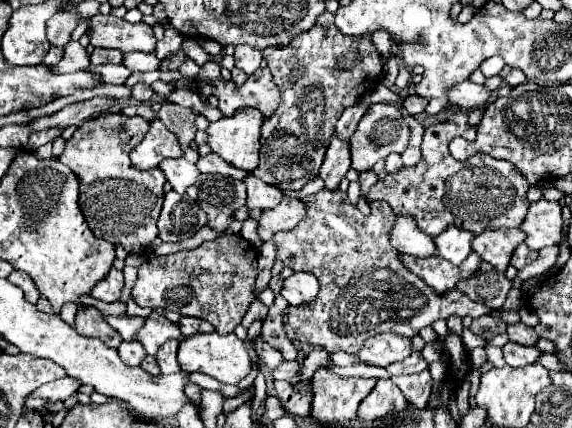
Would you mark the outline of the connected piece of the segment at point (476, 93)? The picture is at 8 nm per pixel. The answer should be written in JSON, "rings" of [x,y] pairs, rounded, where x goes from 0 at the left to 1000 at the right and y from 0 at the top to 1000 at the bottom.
{"rings":[[[818,185],[808,189],[808,194],[797,194],[783,213],[787,241],[801,245],[808,255],[836,255],[836,250],[850,245],[853,227],[857,227],[857,213],[846,199],[832,199]]]}

